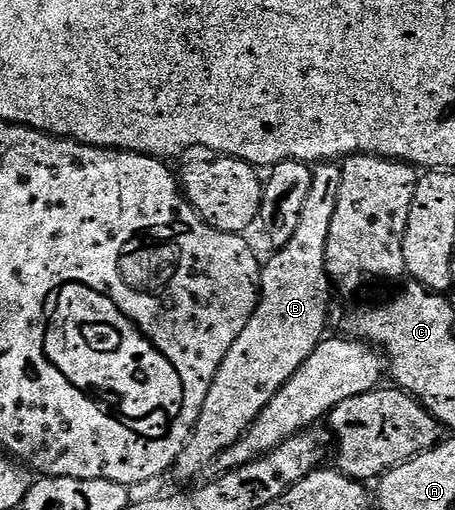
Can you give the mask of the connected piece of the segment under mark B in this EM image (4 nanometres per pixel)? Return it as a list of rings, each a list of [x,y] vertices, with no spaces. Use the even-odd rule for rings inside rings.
[[[338,162],[320,163],[313,171],[313,189],[309,189],[309,198],[305,201],[305,209],[301,209],[301,221],[297,221],[297,229],[289,242],[282,244],[279,251],[268,262],[264,262],[260,270],[260,298],[253,317],[245,327],[241,336],[233,343],[226,354],[225,361],[219,367],[217,377],[206,394],[205,405],[191,430],[190,440],[185,449],[178,455],[173,468],[173,475],[181,481],[195,478],[199,473],[214,464],[221,452],[240,440],[252,422],[268,405],[272,397],[279,392],[285,381],[289,379],[305,363],[313,349],[326,336],[329,321],[329,305],[333,284],[327,271],[327,242],[333,215],[337,213],[337,201],[341,197],[341,181],[343,168]]]

